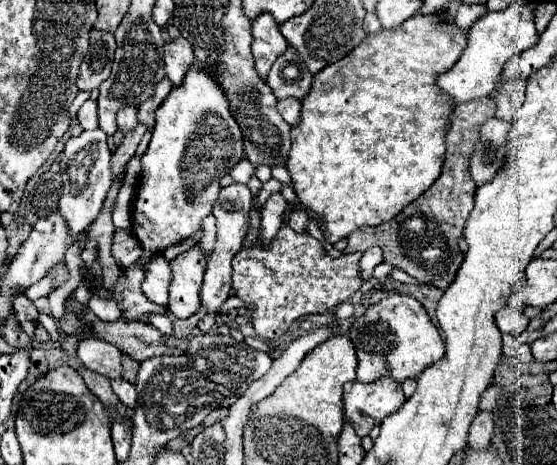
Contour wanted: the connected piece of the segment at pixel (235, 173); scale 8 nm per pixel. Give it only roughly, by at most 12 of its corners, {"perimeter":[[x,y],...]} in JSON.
{"perimeter":[[247,159],[229,171],[235,181],[247,183],[253,173],[253,167]]}

